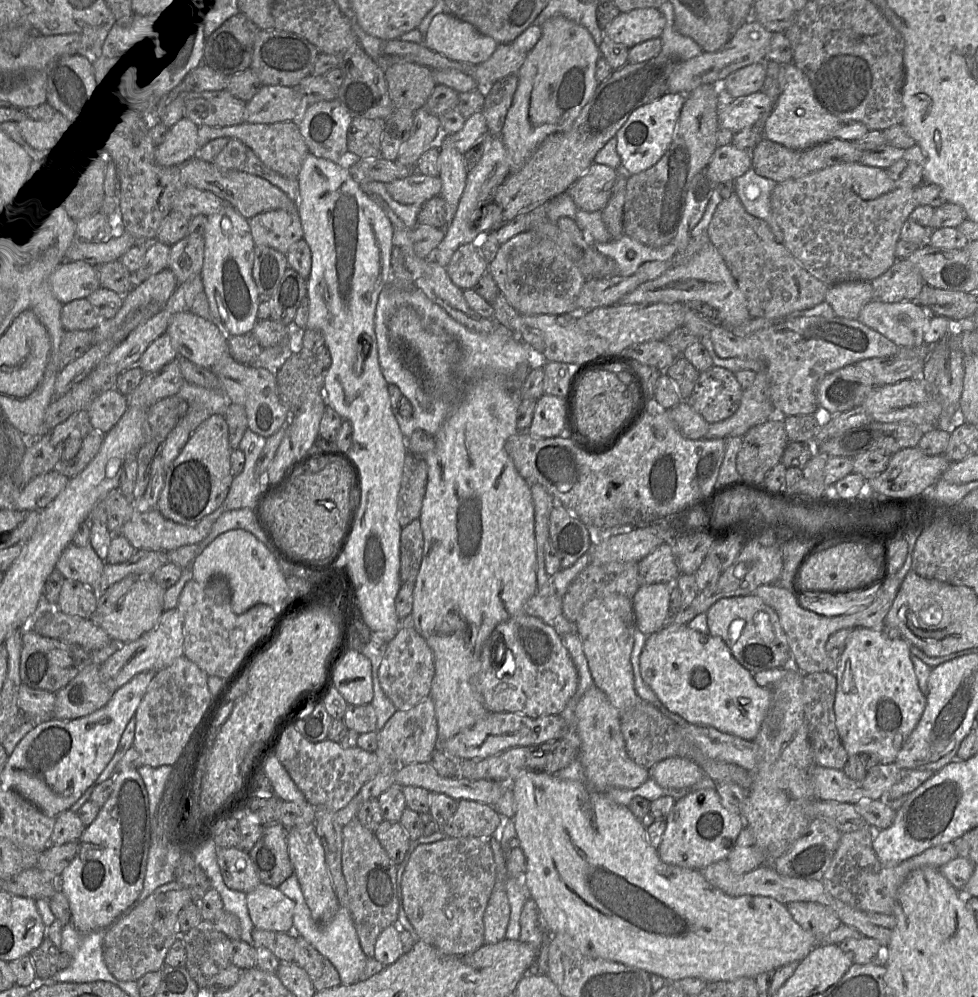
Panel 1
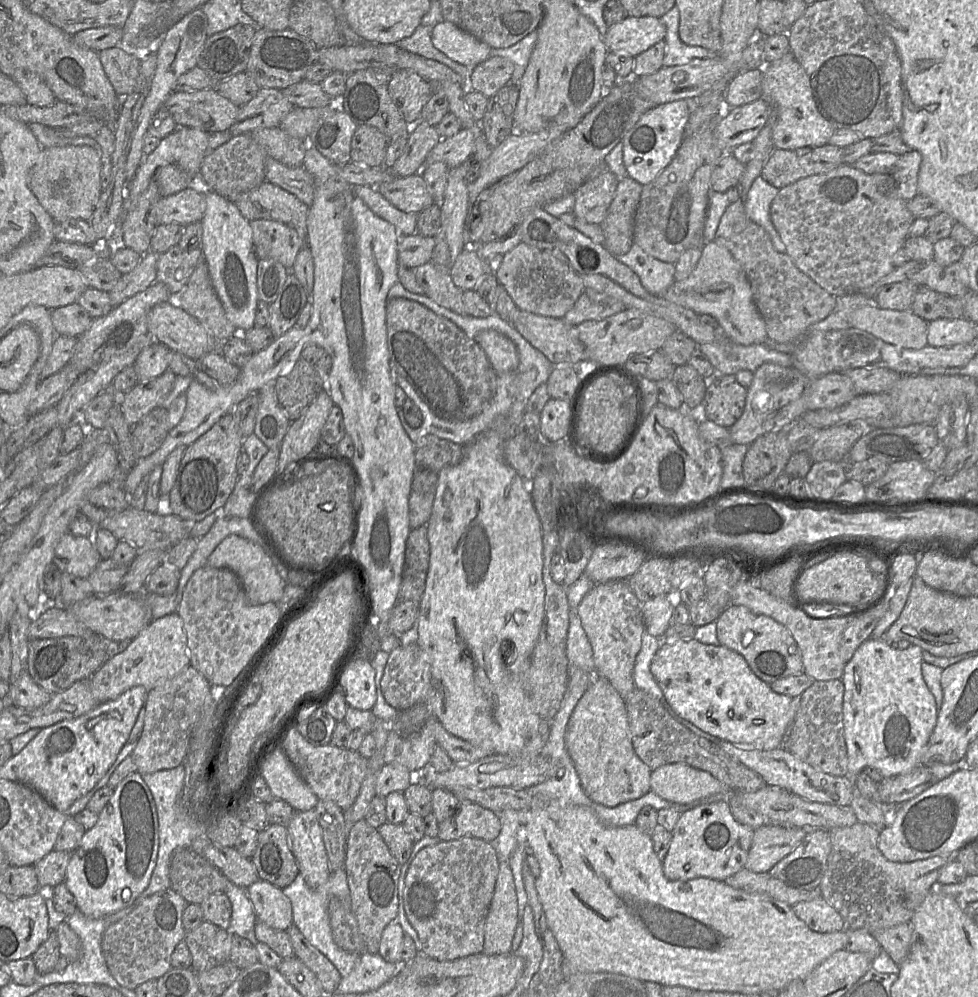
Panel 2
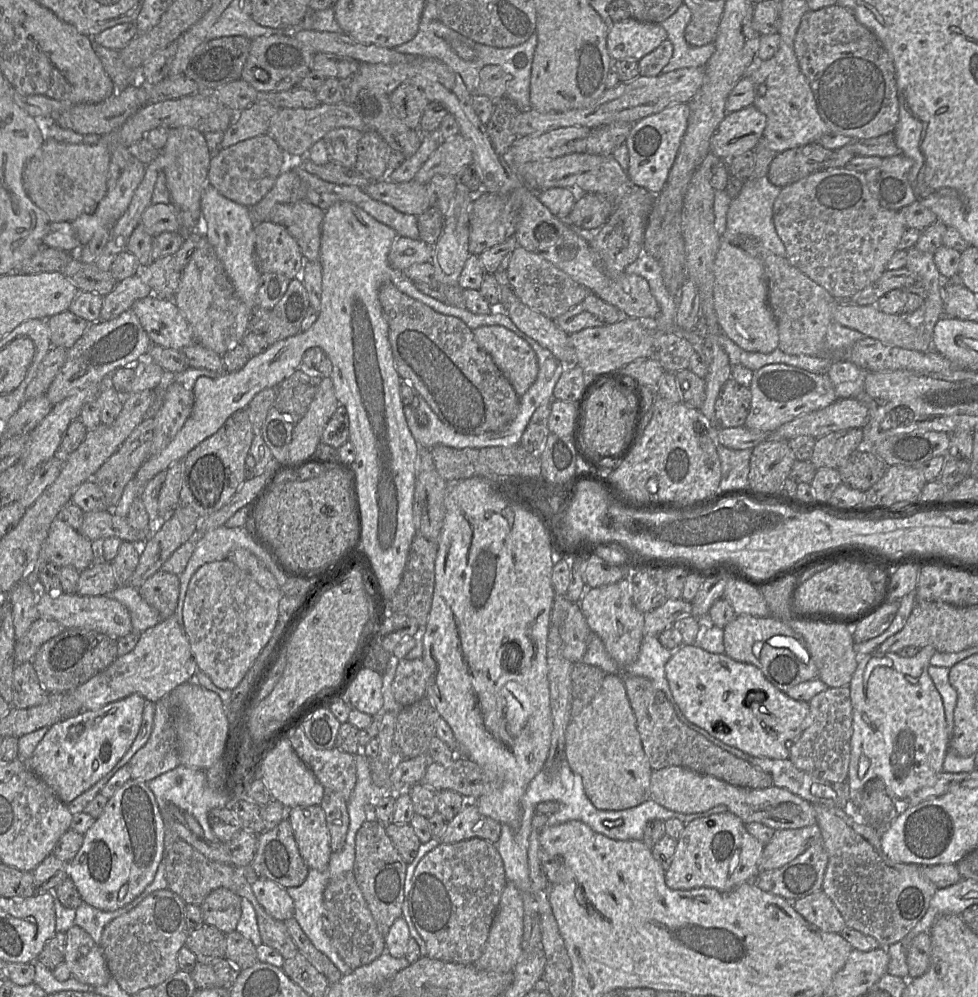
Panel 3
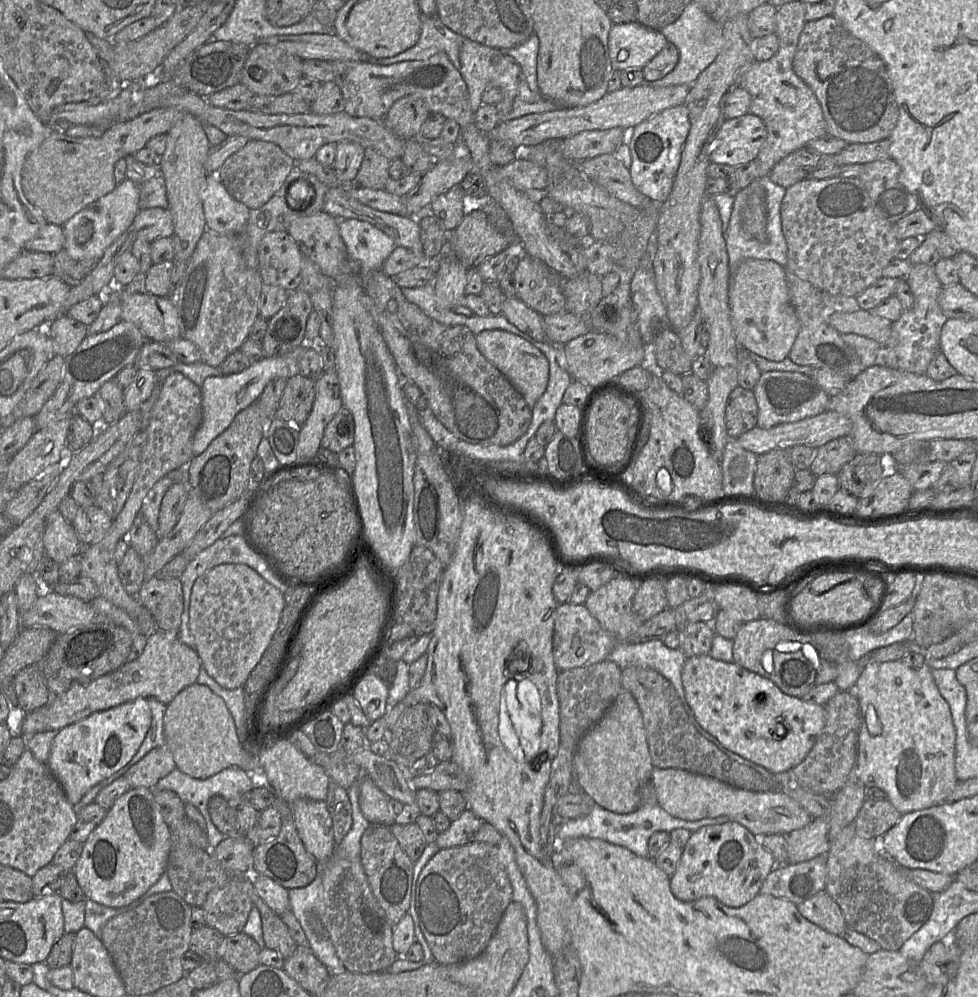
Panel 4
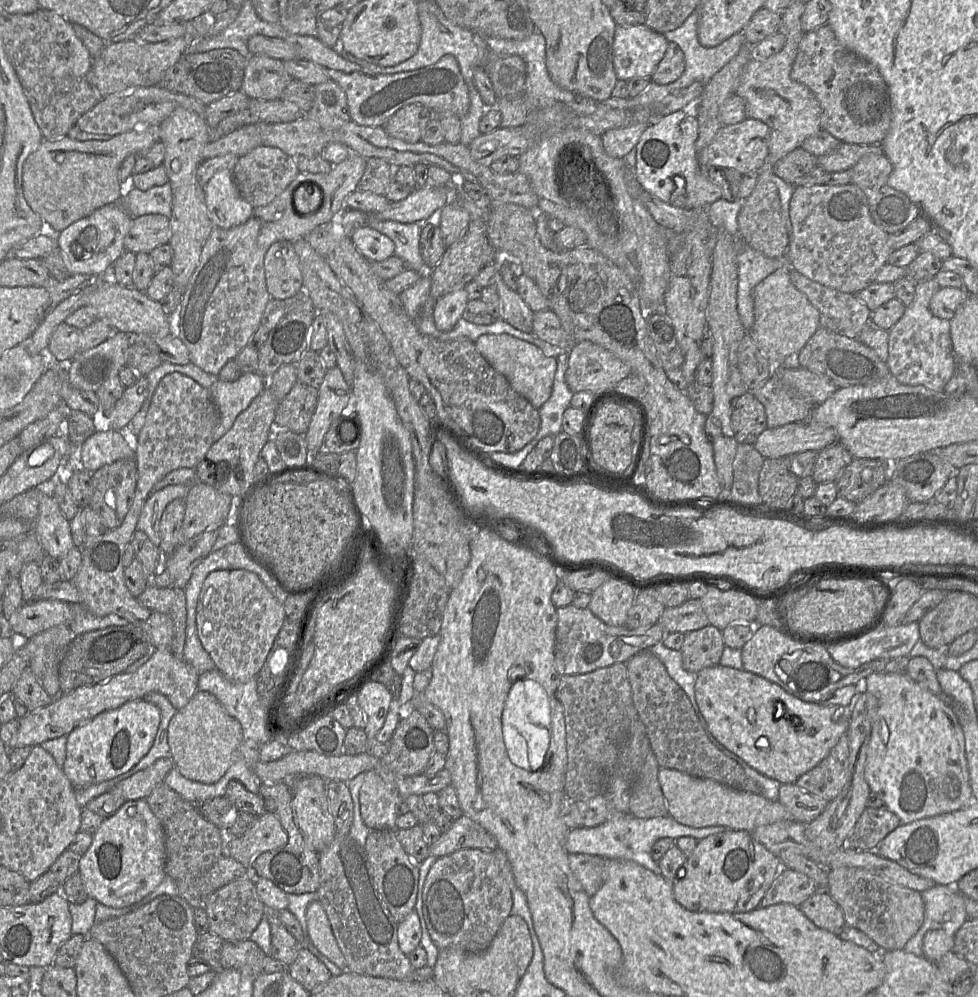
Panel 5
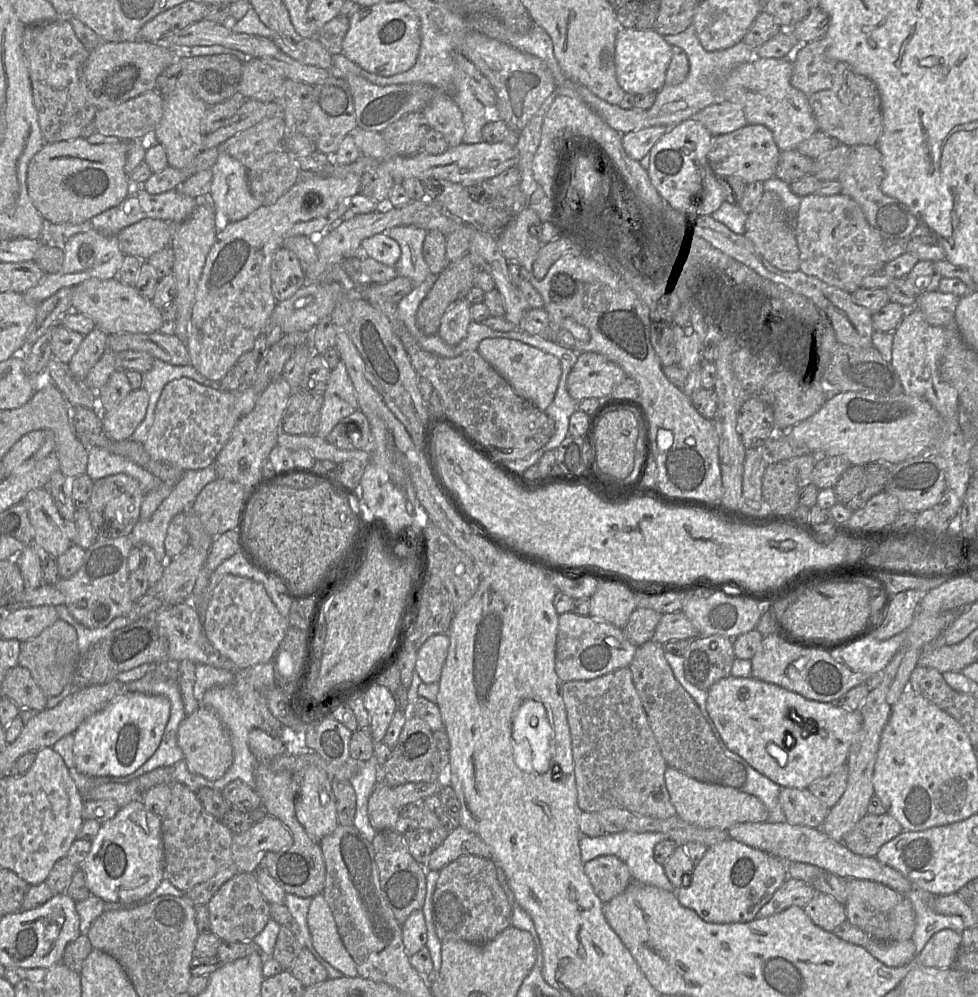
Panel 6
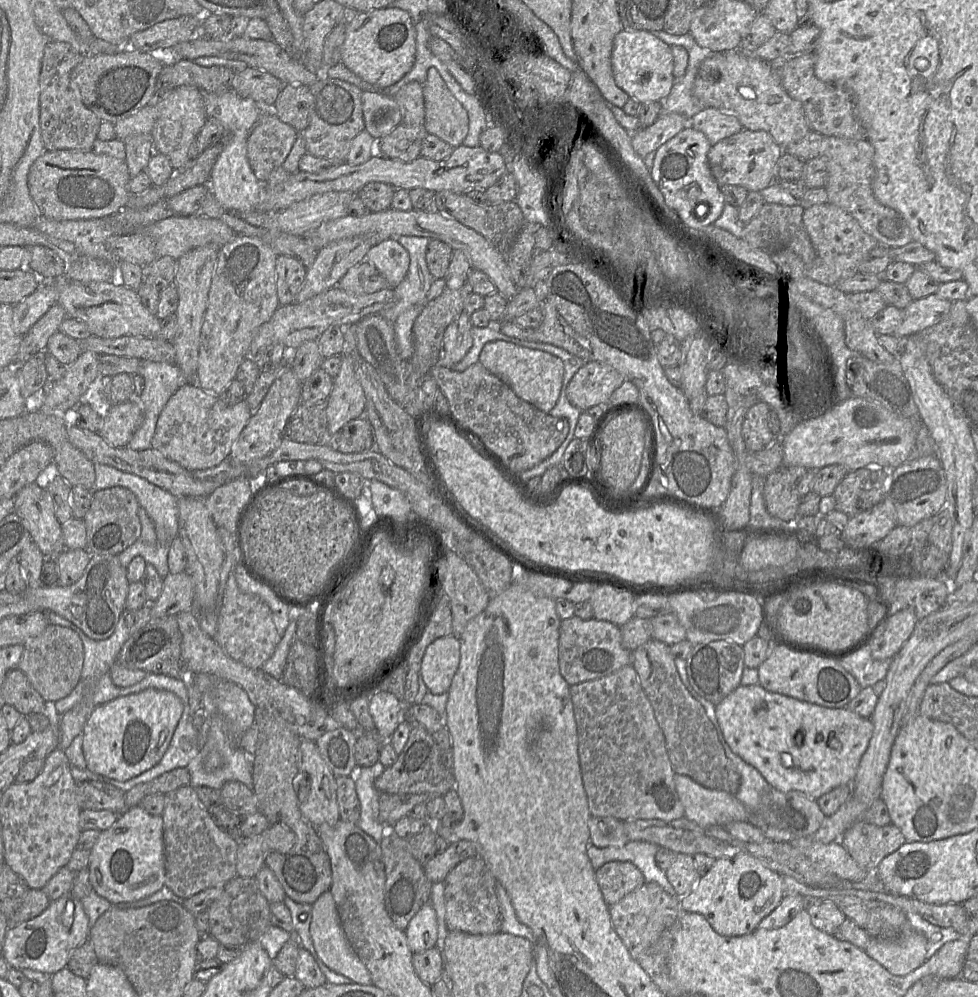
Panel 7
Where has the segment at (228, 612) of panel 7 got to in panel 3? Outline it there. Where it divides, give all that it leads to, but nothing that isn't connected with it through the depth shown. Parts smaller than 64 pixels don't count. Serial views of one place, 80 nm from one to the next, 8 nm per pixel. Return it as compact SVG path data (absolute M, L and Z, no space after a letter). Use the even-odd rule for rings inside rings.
M225 559L202 565L193 574L186 592L182 617L192 655L198 670L204 672L220 689L231 690L239 685L248 670L271 639L279 617L281 588L262 588L247 572Z

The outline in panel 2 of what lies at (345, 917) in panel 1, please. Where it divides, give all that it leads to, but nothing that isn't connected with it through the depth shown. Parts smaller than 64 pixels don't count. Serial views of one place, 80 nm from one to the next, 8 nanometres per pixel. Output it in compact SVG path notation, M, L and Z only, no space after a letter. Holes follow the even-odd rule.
M345 869L331 871L327 882L316 889L310 888L303 876L298 874L294 881L282 891L292 904L293 925L300 930L311 945L333 963L342 978L347 977L354 969L361 954L350 953L337 946L333 939L329 916L329 902L332 898L337 898L350 906L350 891Z

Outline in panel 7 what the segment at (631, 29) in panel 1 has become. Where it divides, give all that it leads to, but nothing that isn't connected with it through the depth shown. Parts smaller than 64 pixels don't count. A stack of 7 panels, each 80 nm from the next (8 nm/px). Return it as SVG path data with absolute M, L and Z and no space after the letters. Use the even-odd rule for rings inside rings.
M622 30L613 41L612 71L616 84L639 102L666 98L674 84L671 47L648 31Z

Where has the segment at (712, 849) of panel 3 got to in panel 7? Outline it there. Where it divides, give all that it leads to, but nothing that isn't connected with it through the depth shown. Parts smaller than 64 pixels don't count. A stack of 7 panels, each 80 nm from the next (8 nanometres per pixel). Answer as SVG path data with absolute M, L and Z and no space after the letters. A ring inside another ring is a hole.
M746 854L715 859L709 871L702 875L694 889L679 897L685 912L703 916L720 935L743 936L754 932L760 922L781 902L784 896L782 876Z

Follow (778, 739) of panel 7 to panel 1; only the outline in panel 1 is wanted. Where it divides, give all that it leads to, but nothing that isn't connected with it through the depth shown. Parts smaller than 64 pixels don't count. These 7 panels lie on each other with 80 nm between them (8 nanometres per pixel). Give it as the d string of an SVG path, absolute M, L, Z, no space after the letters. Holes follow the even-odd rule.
M667 623L659 631L647 635L640 655L640 672L644 682L671 712L690 724L713 727L746 741L756 737L772 700L771 690L755 682L754 674L734 658L720 637L703 634L688 625Z

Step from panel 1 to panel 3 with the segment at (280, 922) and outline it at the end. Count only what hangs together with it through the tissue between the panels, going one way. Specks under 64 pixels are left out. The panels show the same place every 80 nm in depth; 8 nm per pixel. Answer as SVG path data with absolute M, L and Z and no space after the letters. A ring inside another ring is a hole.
M260 878L251 886L258 902L271 917L279 921L294 917L294 902L284 887L272 880Z

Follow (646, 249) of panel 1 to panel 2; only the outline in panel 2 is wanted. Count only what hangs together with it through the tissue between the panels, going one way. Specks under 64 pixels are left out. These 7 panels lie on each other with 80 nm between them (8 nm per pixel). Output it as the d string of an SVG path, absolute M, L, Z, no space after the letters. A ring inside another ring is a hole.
M635 243L628 253L616 258L629 267L639 277L643 287L654 296L663 297L676 281L675 264L650 256Z

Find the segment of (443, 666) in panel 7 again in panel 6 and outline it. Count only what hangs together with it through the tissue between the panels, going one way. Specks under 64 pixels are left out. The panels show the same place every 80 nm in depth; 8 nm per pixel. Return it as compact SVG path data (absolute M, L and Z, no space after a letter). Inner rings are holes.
M436 634L428 638L421 647L415 671L424 683L439 683L449 645L449 635Z

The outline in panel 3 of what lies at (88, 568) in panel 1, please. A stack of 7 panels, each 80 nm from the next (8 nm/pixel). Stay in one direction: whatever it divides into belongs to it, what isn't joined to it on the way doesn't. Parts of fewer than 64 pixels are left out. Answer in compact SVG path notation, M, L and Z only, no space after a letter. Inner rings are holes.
M59 515L50 525L42 555L58 568L72 566L81 572L94 562L97 544L69 526Z

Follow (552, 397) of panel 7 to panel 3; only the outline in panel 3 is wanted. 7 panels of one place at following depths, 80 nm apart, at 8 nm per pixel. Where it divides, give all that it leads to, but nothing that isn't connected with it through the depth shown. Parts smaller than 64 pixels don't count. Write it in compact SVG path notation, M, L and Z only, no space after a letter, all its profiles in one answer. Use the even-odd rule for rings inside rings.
M483 326L473 333L517 395L523 396L538 375L537 357L531 346L502 326Z

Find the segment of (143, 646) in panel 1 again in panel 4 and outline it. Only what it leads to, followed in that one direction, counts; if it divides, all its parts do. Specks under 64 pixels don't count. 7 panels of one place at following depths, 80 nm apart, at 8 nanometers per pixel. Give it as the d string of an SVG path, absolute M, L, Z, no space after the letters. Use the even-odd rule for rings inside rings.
M158 629L147 636L146 645L137 658L128 659L117 670L88 684L73 684L61 696L53 696L53 699L41 709L24 713L26 715L23 719L18 719L17 713L14 713L13 719L3 724L10 727L12 735L21 735L27 739L37 733L58 732L94 712L107 710L137 698L155 698L167 705L180 691L196 683L201 667L200 658L195 650L182 643L178 635Z

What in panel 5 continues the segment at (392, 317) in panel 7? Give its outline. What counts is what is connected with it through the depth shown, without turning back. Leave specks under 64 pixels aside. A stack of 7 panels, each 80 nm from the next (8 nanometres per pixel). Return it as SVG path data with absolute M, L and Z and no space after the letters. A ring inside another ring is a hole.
M371 218L369 226L394 242L394 255L405 262L407 269L413 269L421 274L426 272L420 247L422 223L399 223Z

